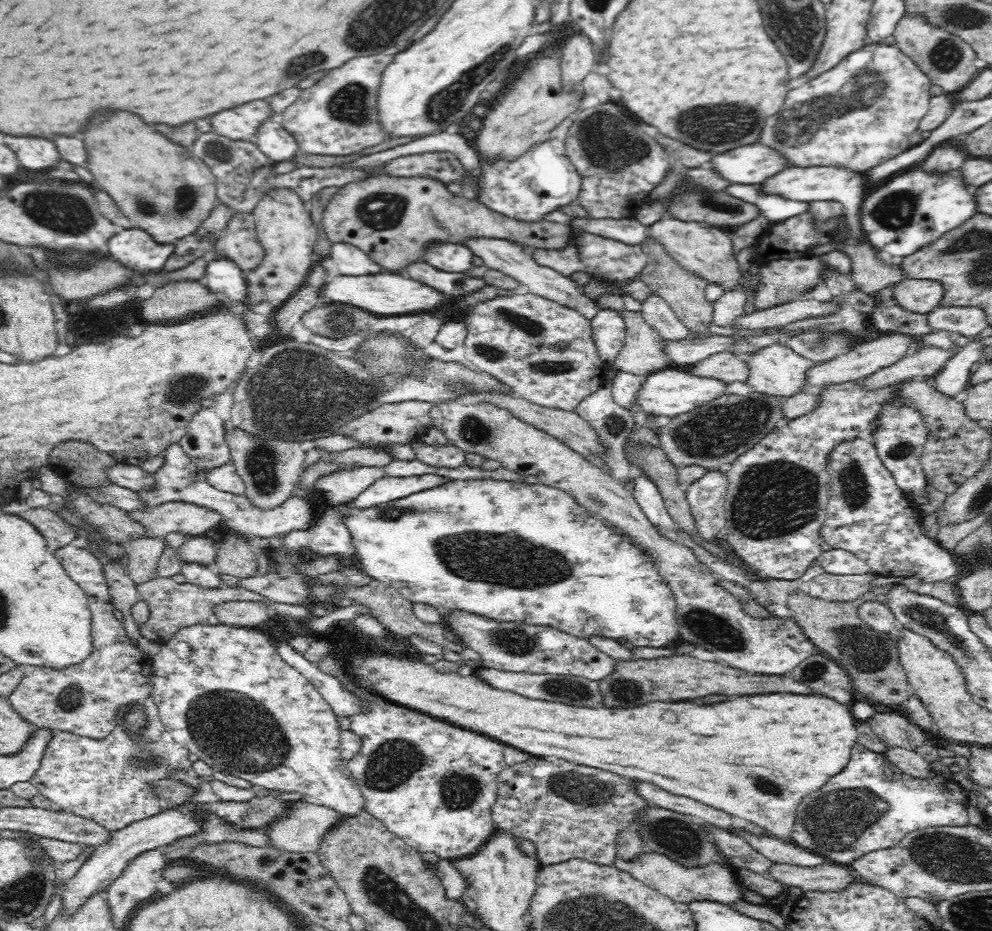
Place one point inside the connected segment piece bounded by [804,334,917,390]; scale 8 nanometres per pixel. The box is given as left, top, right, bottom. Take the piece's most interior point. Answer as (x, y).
(866, 359)

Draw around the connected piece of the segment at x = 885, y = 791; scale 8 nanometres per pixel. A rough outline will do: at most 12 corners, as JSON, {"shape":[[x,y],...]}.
{"shape":[[859,743],[800,801],[794,844],[849,867],[916,829],[970,825],[969,793]]}

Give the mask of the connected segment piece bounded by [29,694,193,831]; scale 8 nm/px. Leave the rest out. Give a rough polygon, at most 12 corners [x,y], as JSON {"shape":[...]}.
{"shape":[[152,694],[144,730],[54,732],[29,781],[107,830],[159,813],[188,772]]}

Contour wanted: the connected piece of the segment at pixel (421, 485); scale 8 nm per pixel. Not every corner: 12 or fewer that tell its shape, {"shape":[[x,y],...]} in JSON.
{"shape":[[436,474],[384,476],[349,502],[370,508],[452,479]]}

